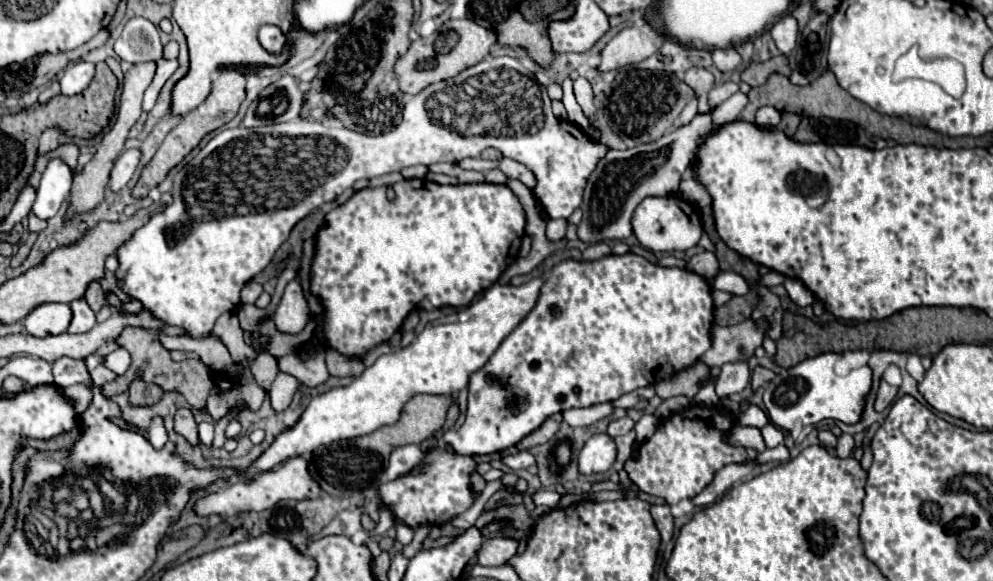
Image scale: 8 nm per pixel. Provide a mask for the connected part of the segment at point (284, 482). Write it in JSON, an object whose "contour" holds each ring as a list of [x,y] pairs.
{"contour":[[[300,457],[300,459],[288,459],[282,467],[276,467],[276,471],[258,475],[256,479],[252,479],[252,483],[230,483],[222,491],[206,495],[204,499],[200,499],[196,503],[196,513],[206,515],[206,517],[218,515],[224,519],[224,517],[232,517],[236,513],[244,513],[244,511],[264,511],[284,499],[316,499],[320,495],[322,495],[320,485],[308,473],[306,459]]]}

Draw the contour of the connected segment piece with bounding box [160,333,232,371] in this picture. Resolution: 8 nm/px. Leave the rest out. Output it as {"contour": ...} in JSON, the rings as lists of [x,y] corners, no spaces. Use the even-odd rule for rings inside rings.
{"contour":[[[160,333],[160,339],[164,347],[172,349],[182,349],[182,351],[194,351],[200,355],[200,359],[212,367],[214,371],[222,371],[226,365],[232,363],[232,357],[228,349],[222,345],[220,339],[216,337],[204,337],[204,339],[192,339],[192,337],[170,337]]]}

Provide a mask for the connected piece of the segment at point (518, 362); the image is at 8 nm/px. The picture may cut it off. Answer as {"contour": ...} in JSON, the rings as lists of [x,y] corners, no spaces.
{"contour":[[[626,253],[626,255],[606,255],[596,261],[574,261],[574,259],[564,259],[546,277],[546,281],[540,287],[538,301],[534,309],[516,325],[516,329],[500,343],[500,347],[494,351],[494,355],[488,359],[488,363],[474,371],[470,375],[468,383],[468,411],[466,411],[466,421],[462,423],[460,429],[456,431],[446,431],[442,437],[442,443],[448,445],[456,455],[490,455],[490,453],[500,453],[504,449],[514,447],[518,441],[522,441],[526,435],[536,431],[550,415],[572,409],[572,407],[590,407],[596,403],[608,403],[616,401],[620,395],[630,393],[640,387],[654,385],[664,379],[672,379],[678,371],[692,367],[704,351],[712,345],[712,323],[714,323],[714,301],[712,301],[712,287],[710,283],[688,269],[678,269],[678,267],[660,267],[650,261],[646,261],[640,255]]]}

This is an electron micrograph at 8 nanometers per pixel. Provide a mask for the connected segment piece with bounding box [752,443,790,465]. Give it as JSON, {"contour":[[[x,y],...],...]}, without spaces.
{"contour":[[[780,443],[780,445],[774,447],[774,449],[764,449],[764,451],[758,453],[752,461],[754,461],[756,465],[768,465],[768,463],[784,463],[784,461],[788,461],[788,459],[790,459],[788,449],[784,447],[784,443]]]}

